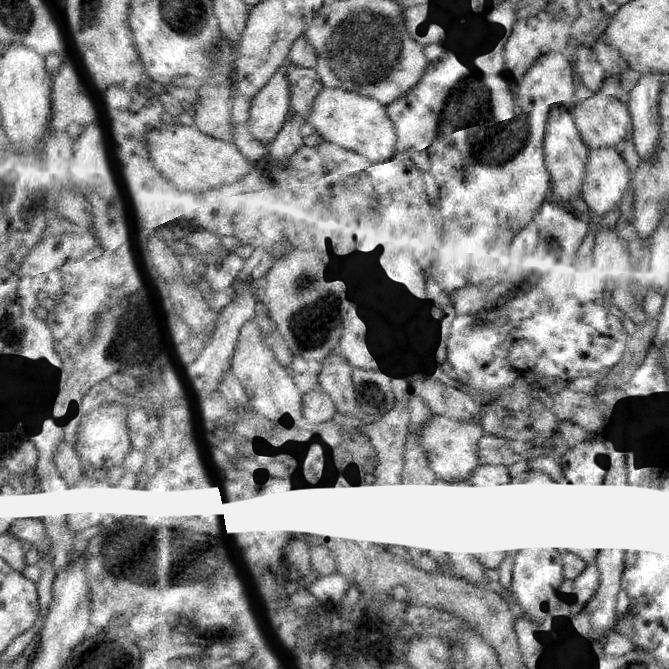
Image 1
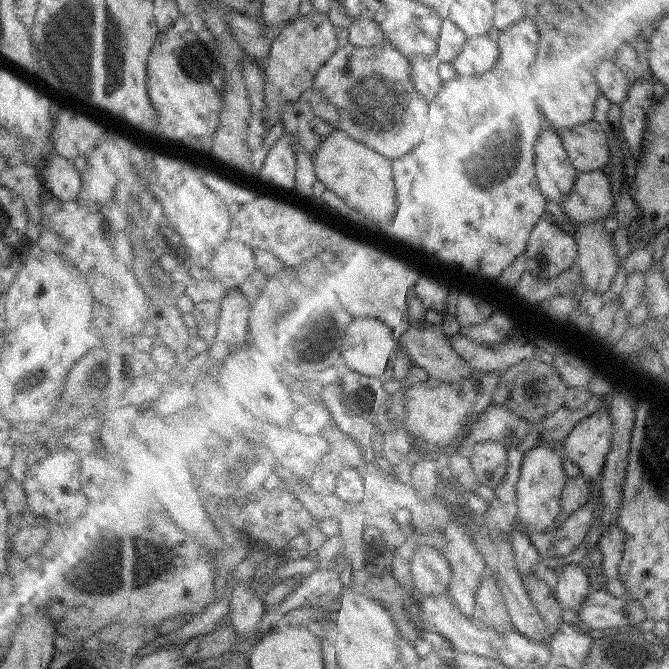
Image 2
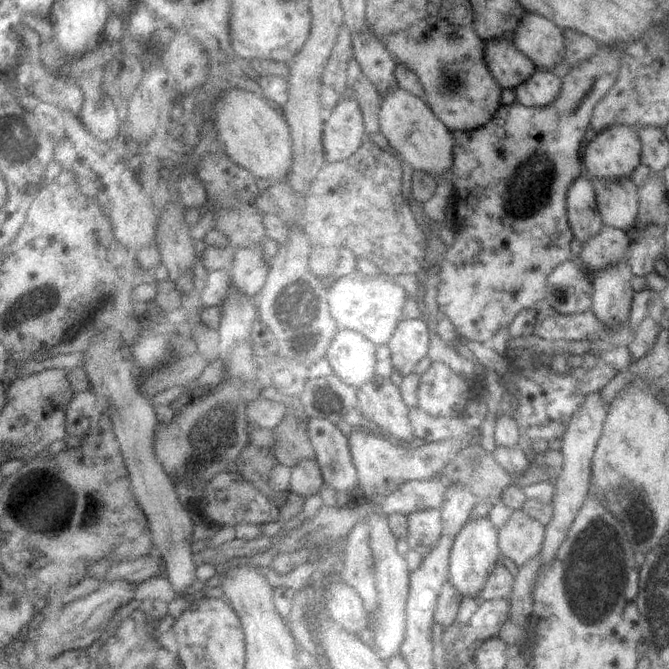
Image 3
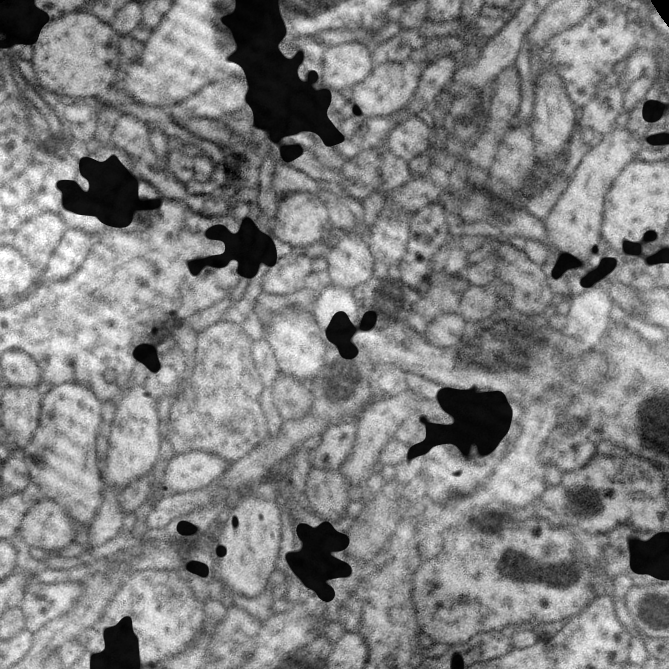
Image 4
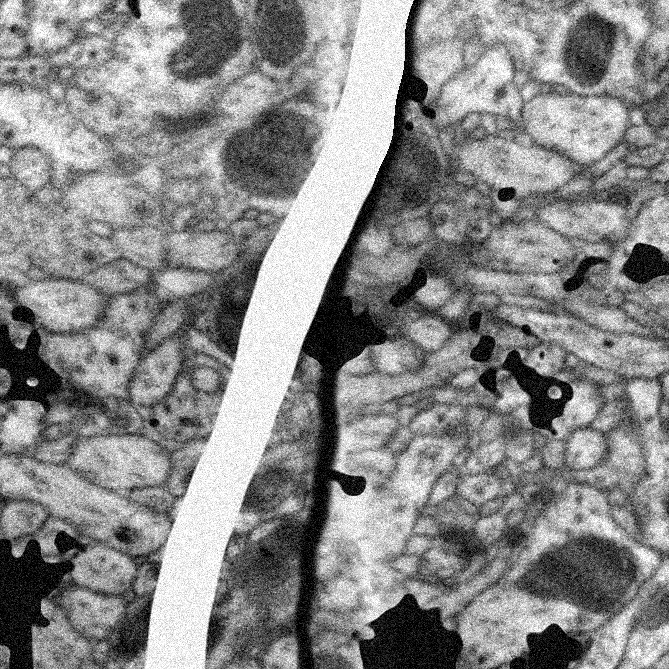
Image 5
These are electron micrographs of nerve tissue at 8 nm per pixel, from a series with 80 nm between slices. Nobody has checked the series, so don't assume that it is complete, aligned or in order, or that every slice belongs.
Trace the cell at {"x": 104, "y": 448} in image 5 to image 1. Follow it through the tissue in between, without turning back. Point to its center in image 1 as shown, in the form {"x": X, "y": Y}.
{"x": 356, "y": 123}

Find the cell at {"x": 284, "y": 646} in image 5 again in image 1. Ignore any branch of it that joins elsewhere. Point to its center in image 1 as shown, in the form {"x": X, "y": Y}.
{"x": 550, "y": 84}

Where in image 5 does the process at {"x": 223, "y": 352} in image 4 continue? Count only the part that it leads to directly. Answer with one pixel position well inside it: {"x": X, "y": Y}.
{"x": 190, "y": 415}

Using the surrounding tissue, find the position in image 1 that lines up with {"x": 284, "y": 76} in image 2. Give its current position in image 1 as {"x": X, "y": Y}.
{"x": 270, "y": 32}

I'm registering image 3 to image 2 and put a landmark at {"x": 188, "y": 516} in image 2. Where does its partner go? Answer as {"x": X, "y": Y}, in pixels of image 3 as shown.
{"x": 146, "y": 476}

